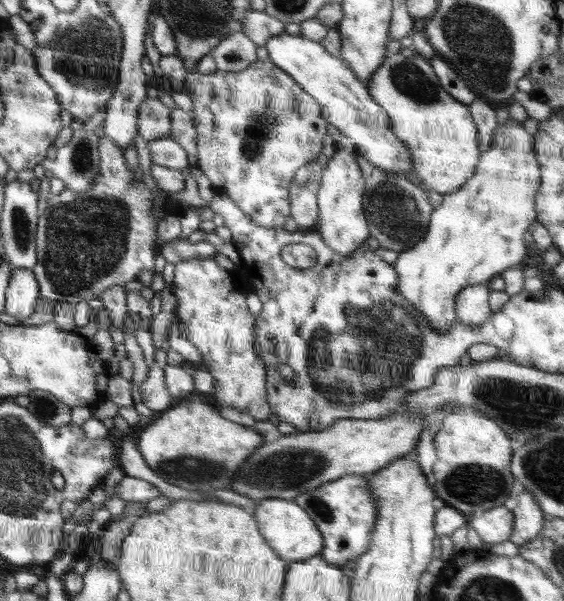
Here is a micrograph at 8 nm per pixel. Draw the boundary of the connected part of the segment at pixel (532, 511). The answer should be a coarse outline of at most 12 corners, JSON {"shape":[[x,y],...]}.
{"shape":[[529,490],[520,492],[509,540],[534,538],[546,521]]}

